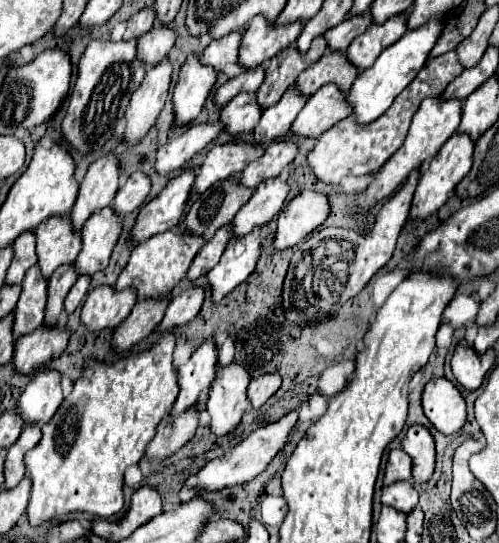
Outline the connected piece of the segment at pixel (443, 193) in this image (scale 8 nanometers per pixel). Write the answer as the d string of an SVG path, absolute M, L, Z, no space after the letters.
M460 133L452 135L442 145L438 155L430 161L428 171L424 171L420 175L420 179L418 179L414 201L412 201L412 207L410 207L410 219L412 221L414 219L428 219L430 215L434 215L448 201L448 197L452 195L454 187L466 177L466 173L472 167L472 151L474 151L474 141L468 135L460 135Z

